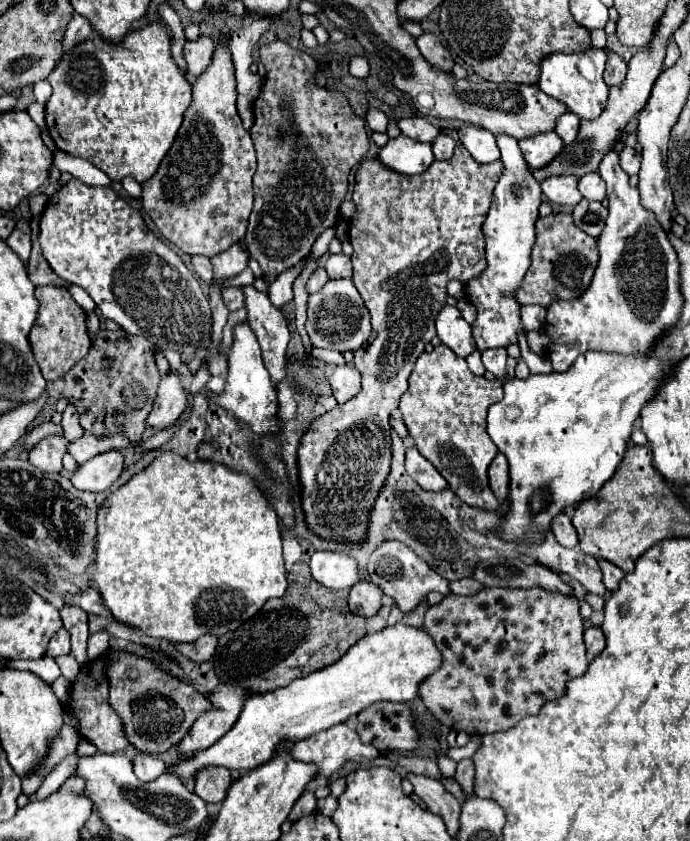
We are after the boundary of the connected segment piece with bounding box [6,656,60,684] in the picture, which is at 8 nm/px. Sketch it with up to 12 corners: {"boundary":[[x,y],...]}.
{"boundary":[[50,656],[38,660],[16,660],[6,664],[40,676],[44,682],[54,682],[60,668]]}

